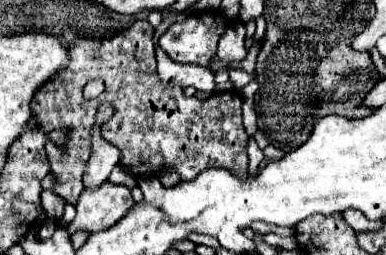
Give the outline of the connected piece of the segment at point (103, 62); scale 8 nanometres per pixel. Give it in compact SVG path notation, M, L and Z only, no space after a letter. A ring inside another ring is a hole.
M142 19L136 21L128 31L122 31L120 35L104 41L94 39L76 39L68 51L70 51L70 63L68 71L60 75L60 79L52 79L48 83L46 91L36 95L36 119L40 121L40 127L50 131L68 131L68 139L64 147L56 143L46 143L46 153L52 165L52 173L58 177L60 185L54 187L54 193L64 197L68 203L72 203L72 197L80 195L80 175L84 171L84 165L90 157L90 129L96 123L96 113L102 103L110 103L114 107L114 115L102 125L102 137L116 145L122 151L120 163L130 169L130 173L140 179L142 175L154 175L164 167L174 167L182 179L192 179L192 175L198 175L200 171L208 167L228 167L230 171L248 171L248 133L242 123L242 97L238 91L226 91L226 93L214 93L206 101L200 101L196 97L184 97L182 87L178 85L162 85L156 73L156 57L154 57L154 43L152 43L154 27ZM90 79L102 79L106 89L98 99L84 101L82 89Z

